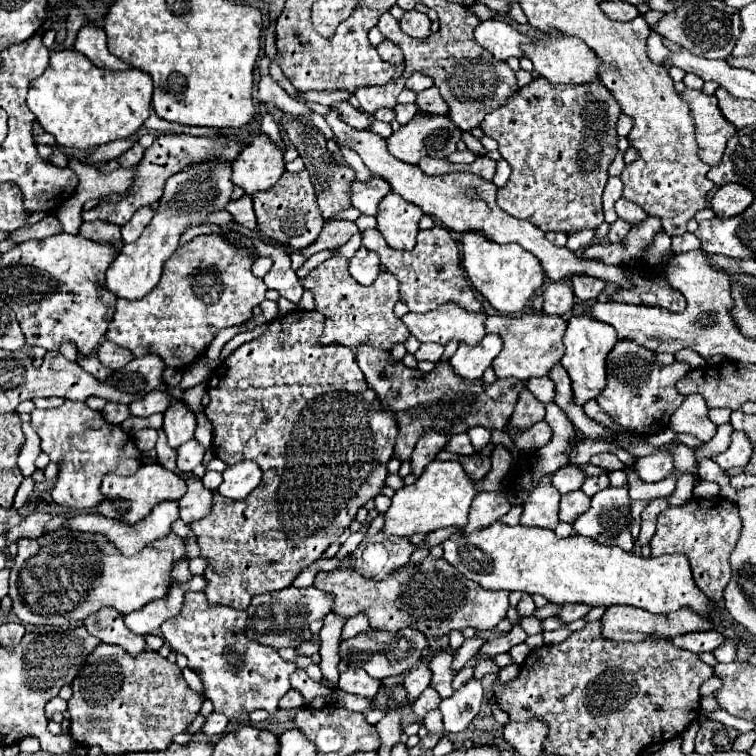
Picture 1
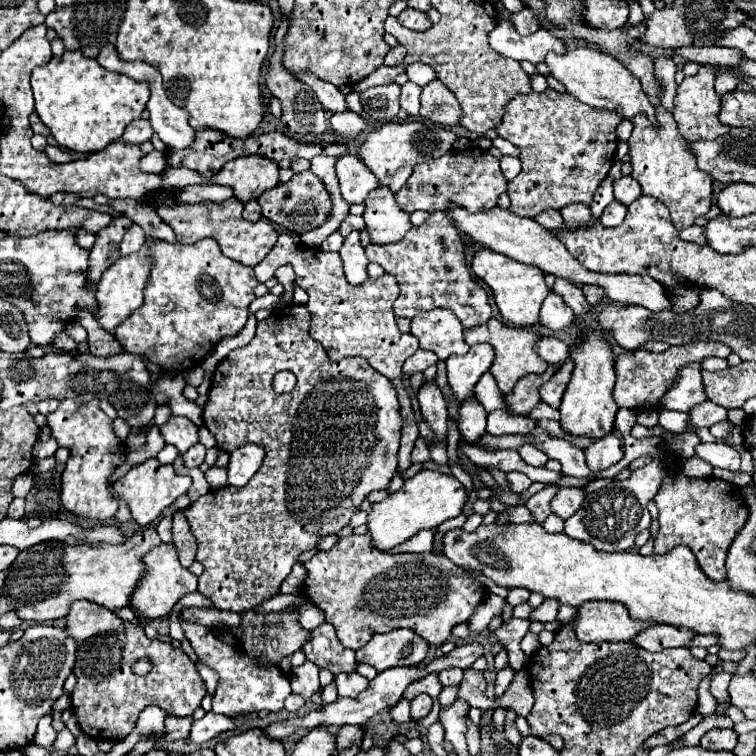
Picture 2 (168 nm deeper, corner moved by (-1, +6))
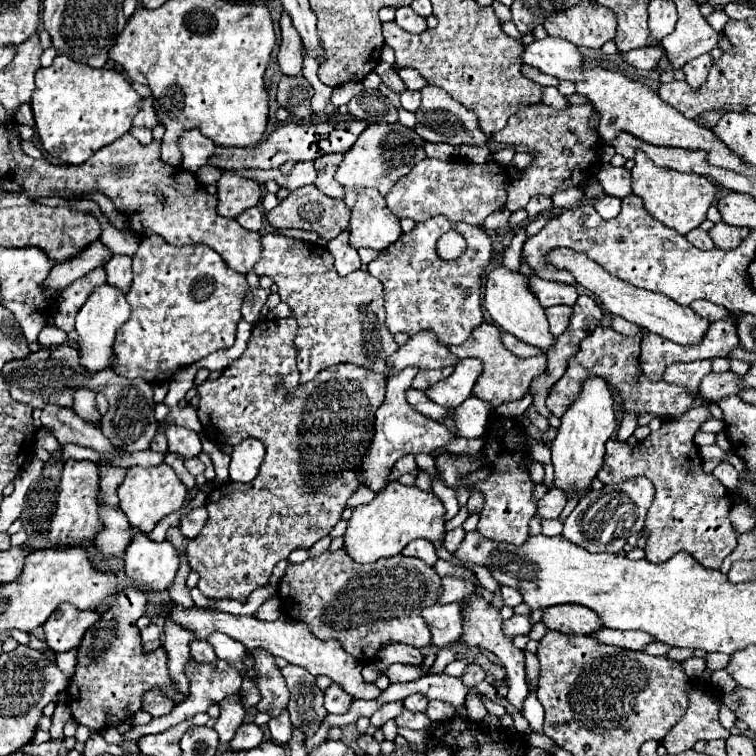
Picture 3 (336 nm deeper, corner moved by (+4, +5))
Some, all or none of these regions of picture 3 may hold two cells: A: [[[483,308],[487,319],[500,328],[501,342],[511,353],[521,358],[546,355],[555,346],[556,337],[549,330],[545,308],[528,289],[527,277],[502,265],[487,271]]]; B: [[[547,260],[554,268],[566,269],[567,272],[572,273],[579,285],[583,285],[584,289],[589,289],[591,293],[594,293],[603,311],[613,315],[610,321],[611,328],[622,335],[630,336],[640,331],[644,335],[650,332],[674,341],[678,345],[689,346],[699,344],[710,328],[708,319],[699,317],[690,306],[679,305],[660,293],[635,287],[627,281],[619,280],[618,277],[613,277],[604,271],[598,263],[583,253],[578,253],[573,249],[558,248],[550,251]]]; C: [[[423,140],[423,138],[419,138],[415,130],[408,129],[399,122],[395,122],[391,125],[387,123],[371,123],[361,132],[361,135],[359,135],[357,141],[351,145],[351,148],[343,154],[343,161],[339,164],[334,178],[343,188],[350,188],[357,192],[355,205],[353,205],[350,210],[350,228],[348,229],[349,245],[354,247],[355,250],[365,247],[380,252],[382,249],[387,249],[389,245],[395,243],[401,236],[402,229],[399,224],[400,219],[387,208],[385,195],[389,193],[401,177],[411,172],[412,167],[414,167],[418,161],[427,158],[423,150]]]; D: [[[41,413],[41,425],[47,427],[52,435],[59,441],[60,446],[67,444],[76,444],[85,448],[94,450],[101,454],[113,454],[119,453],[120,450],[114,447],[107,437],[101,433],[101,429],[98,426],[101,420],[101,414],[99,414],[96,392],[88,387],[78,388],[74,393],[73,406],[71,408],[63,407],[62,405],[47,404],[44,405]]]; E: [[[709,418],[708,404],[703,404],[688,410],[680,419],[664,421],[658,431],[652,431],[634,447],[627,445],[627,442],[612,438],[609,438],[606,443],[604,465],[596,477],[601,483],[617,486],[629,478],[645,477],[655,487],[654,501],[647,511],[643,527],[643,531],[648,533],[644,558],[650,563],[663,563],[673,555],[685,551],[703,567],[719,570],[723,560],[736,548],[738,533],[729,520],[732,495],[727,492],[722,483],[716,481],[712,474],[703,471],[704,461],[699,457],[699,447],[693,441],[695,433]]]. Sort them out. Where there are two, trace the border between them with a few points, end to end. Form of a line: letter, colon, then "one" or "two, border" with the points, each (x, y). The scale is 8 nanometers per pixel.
A: two, border (500, 330), (504, 330), (534, 346), (541, 354)
B: two, border (613, 316), (622, 316), (630, 322), (638, 324), (646, 331)
C: two, border (356, 190), (360, 187), (371, 187), (378, 190), (384, 196)
D: two, border (71, 408), (83, 420), (97, 425)
E: one

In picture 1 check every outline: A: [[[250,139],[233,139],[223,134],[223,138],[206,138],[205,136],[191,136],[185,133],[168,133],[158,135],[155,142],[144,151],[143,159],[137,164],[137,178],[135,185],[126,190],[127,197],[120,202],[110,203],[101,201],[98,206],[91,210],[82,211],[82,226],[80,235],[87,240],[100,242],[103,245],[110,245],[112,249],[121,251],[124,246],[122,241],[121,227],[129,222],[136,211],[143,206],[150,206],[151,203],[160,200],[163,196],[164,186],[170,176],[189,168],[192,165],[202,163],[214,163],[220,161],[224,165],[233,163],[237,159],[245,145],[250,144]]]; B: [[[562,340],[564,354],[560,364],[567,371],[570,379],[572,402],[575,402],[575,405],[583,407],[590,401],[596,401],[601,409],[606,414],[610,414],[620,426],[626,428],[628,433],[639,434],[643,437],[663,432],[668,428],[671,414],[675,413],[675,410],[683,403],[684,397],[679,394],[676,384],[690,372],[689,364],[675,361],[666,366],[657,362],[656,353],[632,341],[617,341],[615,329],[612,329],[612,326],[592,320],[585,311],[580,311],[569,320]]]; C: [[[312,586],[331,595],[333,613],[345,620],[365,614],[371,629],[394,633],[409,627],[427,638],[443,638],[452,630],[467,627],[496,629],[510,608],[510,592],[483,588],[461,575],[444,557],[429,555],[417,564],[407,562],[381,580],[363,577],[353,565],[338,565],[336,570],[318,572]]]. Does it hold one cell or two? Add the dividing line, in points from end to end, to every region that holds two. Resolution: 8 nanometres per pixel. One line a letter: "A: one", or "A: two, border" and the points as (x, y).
A: two, border (82, 223), (84, 221), (102, 220), (115, 223), (120, 227)
B: two, border (618, 341), (606, 355), (606, 383), (596, 400)
C: one

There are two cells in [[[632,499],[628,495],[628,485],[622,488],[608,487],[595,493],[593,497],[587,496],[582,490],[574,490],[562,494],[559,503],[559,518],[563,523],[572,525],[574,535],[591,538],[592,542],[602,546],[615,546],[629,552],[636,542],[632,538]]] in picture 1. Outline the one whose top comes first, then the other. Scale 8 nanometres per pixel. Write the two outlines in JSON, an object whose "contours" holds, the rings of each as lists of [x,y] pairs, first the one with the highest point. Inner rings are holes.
{"contours":[[[[628,485],[622,488],[608,487],[599,493],[595,493],[593,497],[590,497],[590,507],[588,507],[588,510],[580,514],[573,522],[572,530],[574,535],[591,538],[592,542],[602,546],[615,546],[626,552],[631,551],[634,544],[636,544],[631,535],[633,523],[630,516],[631,504],[632,499],[628,495]]],[[[582,490],[562,494],[559,503],[560,521],[573,525],[575,519],[588,510],[588,507],[590,507],[590,496],[587,496]]]]}

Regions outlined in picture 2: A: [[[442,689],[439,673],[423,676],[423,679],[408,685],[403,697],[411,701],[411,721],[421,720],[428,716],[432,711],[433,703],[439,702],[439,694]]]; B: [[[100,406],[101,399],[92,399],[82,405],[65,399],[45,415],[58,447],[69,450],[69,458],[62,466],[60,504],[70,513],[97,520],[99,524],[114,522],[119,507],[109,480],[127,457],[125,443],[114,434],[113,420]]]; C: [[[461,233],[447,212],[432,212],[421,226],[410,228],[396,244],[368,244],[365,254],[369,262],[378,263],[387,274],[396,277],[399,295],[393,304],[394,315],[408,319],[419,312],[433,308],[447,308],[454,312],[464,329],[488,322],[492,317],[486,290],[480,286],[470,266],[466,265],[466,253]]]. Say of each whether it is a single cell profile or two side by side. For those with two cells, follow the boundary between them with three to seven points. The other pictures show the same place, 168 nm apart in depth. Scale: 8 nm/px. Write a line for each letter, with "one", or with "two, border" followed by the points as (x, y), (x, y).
A: two, border (411, 701), (420, 693), (425, 692), (433, 702)
B: one
C: one

